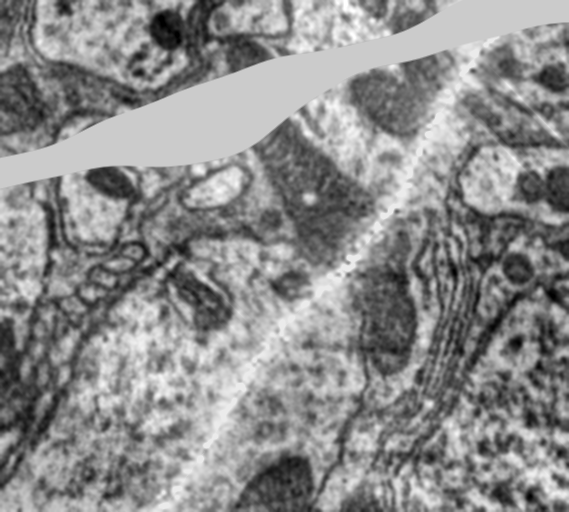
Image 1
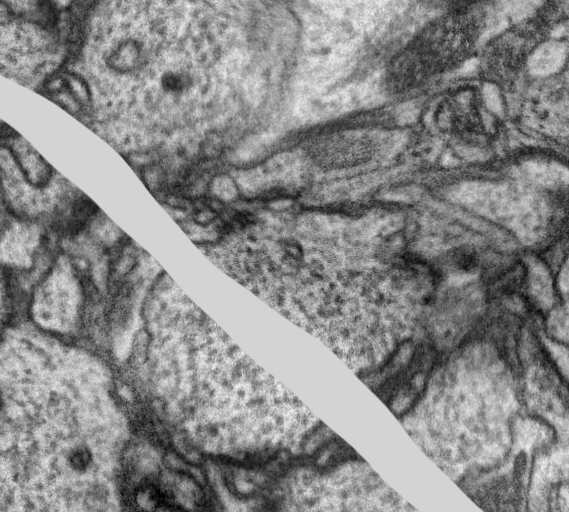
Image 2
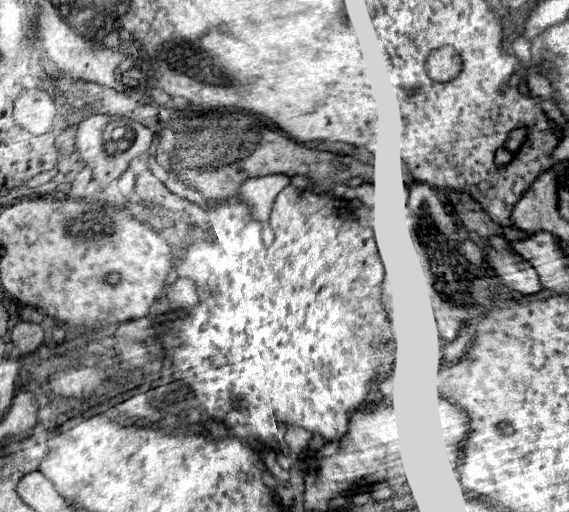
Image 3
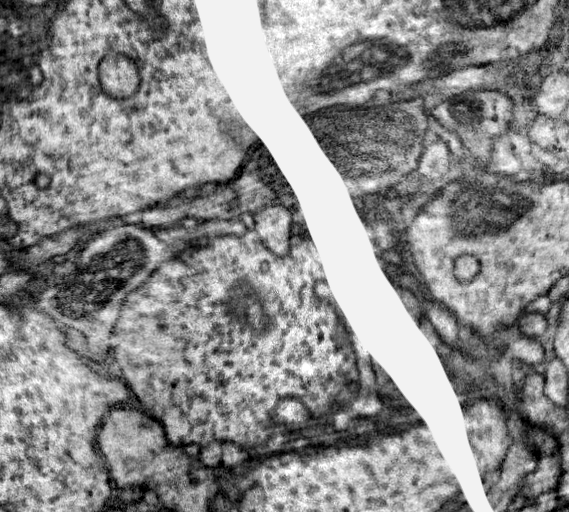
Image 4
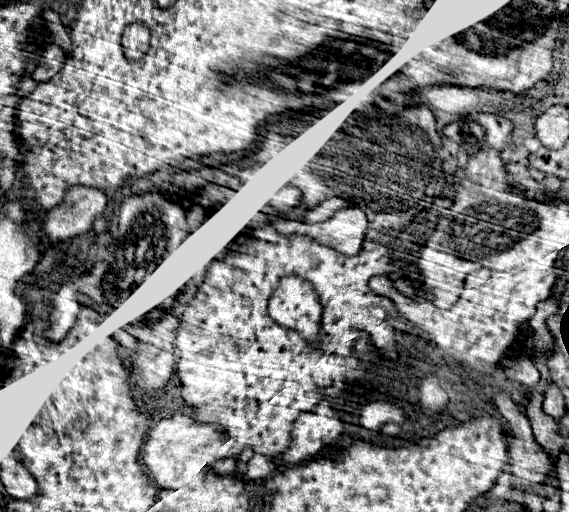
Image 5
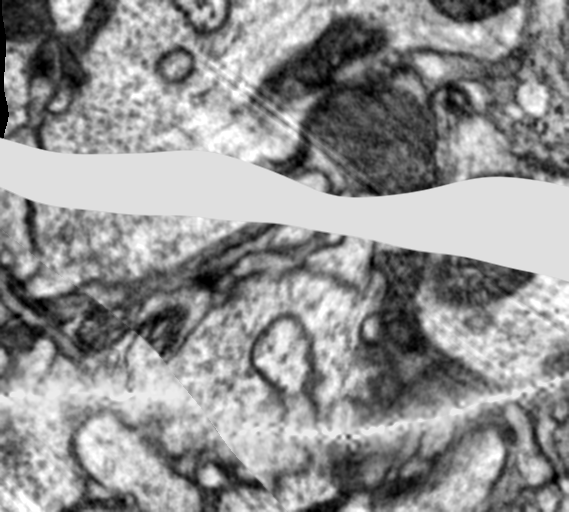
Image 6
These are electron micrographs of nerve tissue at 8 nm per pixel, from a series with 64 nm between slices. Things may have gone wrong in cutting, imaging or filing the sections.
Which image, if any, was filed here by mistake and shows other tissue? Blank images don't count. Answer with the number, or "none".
1

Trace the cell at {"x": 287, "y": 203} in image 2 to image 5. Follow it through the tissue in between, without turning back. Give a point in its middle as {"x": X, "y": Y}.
{"x": 344, "y": 232}

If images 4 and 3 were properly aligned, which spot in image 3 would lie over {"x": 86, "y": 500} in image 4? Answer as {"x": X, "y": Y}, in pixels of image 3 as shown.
{"x": 493, "y": 481}

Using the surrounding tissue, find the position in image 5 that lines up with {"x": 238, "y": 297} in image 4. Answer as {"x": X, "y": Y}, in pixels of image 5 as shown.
{"x": 284, "y": 298}

